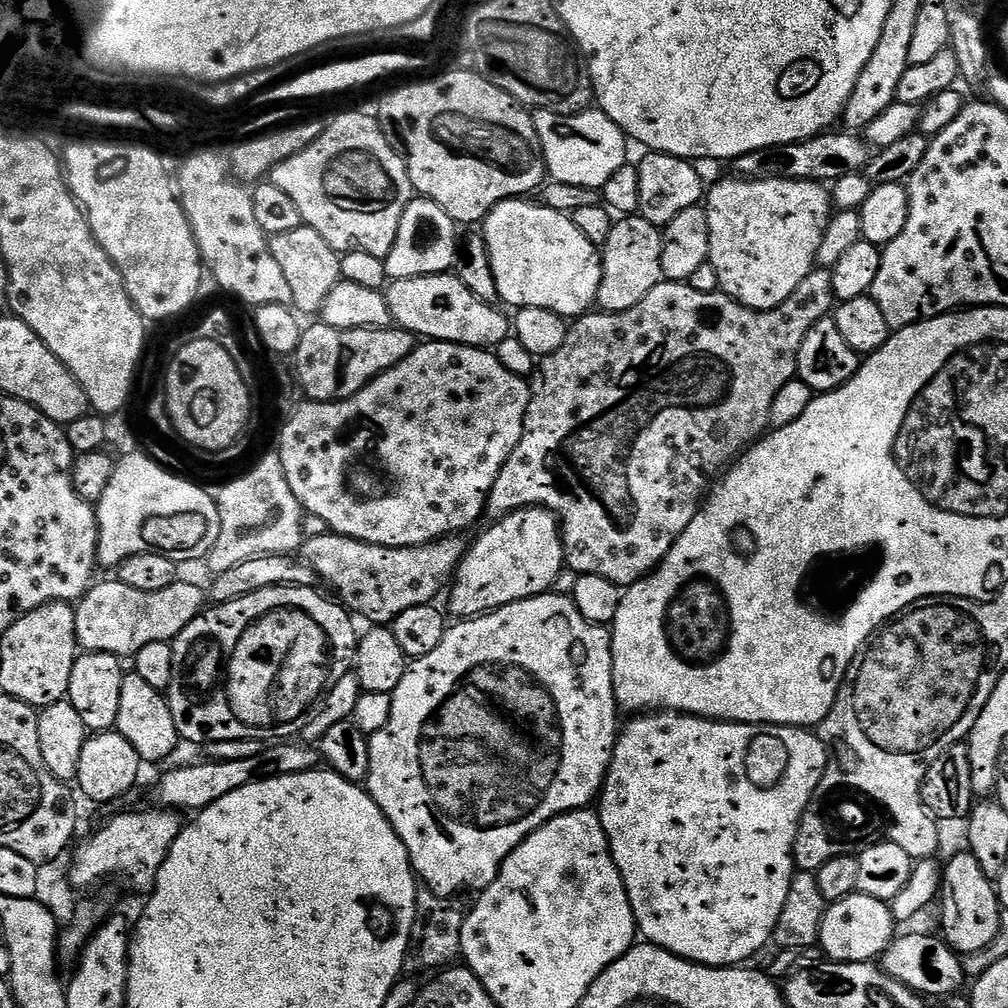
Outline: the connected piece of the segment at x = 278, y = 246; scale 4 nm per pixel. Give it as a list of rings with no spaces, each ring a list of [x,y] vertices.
[[[302,226],[298,230],[290,230],[290,234],[278,234],[268,241],[270,254],[274,254],[278,266],[282,266],[282,274],[286,274],[286,283],[292,295],[291,307],[297,313],[319,313],[320,307],[326,302],[326,294],[334,290],[334,286],[342,279],[340,275],[341,253],[336,252],[318,234],[318,230]]]

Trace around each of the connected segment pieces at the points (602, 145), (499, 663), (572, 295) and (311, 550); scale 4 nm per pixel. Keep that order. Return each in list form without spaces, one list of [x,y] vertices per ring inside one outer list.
[[[536,110],[532,112],[532,121],[544,151],[544,167],[547,175],[555,183],[569,184],[570,186],[586,186],[587,188],[603,189],[606,182],[610,182],[610,174],[618,170],[629,159],[629,141],[624,131],[605,112],[599,110],[585,110],[575,112],[572,116],[563,116],[557,112]]]
[[[545,594],[542,596],[531,596],[525,600],[516,600],[513,604],[495,608],[492,612],[485,612],[482,616],[461,619],[459,622],[456,622],[453,628],[451,625],[445,631],[442,642],[438,642],[438,646],[434,646],[434,650],[430,650],[430,654],[417,656],[409,663],[408,668],[404,671],[402,682],[398,682],[398,686],[390,695],[392,698],[390,722],[386,722],[386,726],[382,726],[382,730],[378,730],[368,741],[368,745],[370,746],[370,770],[368,771],[366,787],[368,793],[374,798],[374,802],[378,802],[382,814],[386,814],[386,818],[394,826],[398,838],[402,838],[402,842],[408,847],[408,857],[412,863],[412,871],[416,873],[419,883],[427,891],[433,892],[436,896],[452,898],[455,897],[455,892],[464,892],[467,888],[476,888],[475,890],[487,888],[488,885],[494,882],[497,874],[499,874],[500,867],[503,866],[505,858],[531,832],[538,830],[548,820],[562,815],[563,812],[575,812],[578,808],[588,808],[591,805],[591,800],[593,803],[597,799],[600,789],[604,787],[604,779],[608,776],[608,767],[612,761],[612,752],[616,748],[616,737],[618,735],[618,724],[616,728],[618,705],[616,695],[614,694],[614,678],[612,677],[612,634],[605,625],[591,624],[589,620],[582,618],[582,614],[576,609],[576,604],[572,601],[571,595]]]
[[[524,198],[503,200],[482,221],[482,235],[490,254],[498,297],[501,301],[505,300],[512,310],[538,306],[542,310],[554,310],[554,314],[565,318],[579,318],[596,304],[598,286],[602,282],[601,249],[593,246],[579,232],[571,215],[550,210],[539,202],[527,204],[528,202]]]
[[[330,534],[326,538],[310,538],[305,540],[298,549],[298,556],[309,568],[315,570],[317,577],[324,580],[337,592],[339,603],[348,609],[349,613],[357,617],[365,616],[372,626],[388,626],[402,610],[410,610],[410,606],[433,603],[440,591],[445,591],[446,585],[453,579],[454,573],[460,567],[464,553],[470,544],[460,534],[444,536],[441,540],[432,540],[429,544],[419,544],[416,548],[391,548],[378,546],[370,542],[355,540],[349,536]]]

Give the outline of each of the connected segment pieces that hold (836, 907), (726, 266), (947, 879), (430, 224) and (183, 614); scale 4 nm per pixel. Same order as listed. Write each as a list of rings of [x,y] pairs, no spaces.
[[[853,894],[825,907],[819,947],[829,961],[837,964],[866,964],[883,957],[896,936],[897,923],[885,901]]]
[[[770,178],[769,180],[731,179],[724,180],[721,184],[714,185],[713,188],[711,185],[706,192],[706,211],[710,222],[708,263],[714,266],[714,274],[718,274],[719,291],[723,292],[731,300],[737,300],[742,306],[753,308],[756,312],[774,310],[778,306],[782,306],[782,302],[786,302],[786,298],[790,298],[790,294],[794,294],[794,290],[798,290],[798,286],[802,286],[802,278],[806,278],[806,274],[810,274],[813,268],[817,267],[816,255],[822,246],[822,238],[824,232],[828,229],[828,222],[834,215],[832,197],[829,189],[823,183],[815,180],[783,180],[782,178]]]
[[[961,850],[948,865],[943,865],[942,895],[938,900],[939,927],[943,939],[957,954],[973,954],[990,947],[1000,932],[1001,913],[995,883],[982,874],[982,866],[978,866],[978,858],[974,858],[972,852]]]
[[[413,198],[402,214],[398,238],[394,240],[390,254],[383,259],[389,281],[451,273],[458,259],[456,231],[456,221],[450,218],[450,214],[446,214],[446,210],[442,210],[442,206],[438,206],[438,202]]]
[[[118,578],[95,583],[75,609],[75,632],[81,649],[89,652],[114,653],[122,658],[135,656],[150,642],[175,639],[189,622],[203,611],[206,592],[192,582],[177,580],[158,591],[131,589]]]

